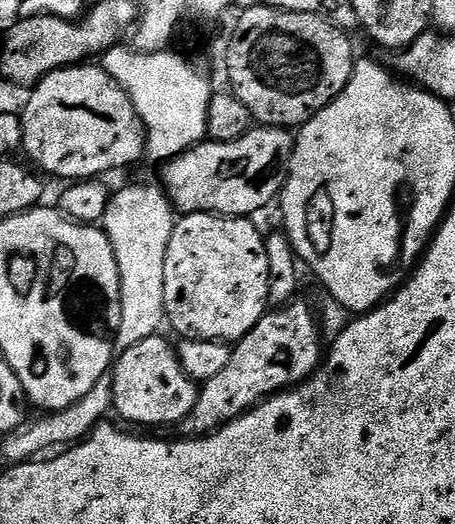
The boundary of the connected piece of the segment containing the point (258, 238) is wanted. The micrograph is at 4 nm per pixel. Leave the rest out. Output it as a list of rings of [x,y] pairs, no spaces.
[[[209,211],[182,215],[172,229],[172,241],[168,241],[168,253],[164,257],[164,309],[166,310],[166,323],[174,326],[178,337],[188,339],[211,339],[214,343],[229,343],[231,345],[244,338],[256,324],[266,316],[271,306],[268,297],[268,253],[263,232],[258,232],[255,220],[250,217],[235,217],[232,215],[211,215]]]

